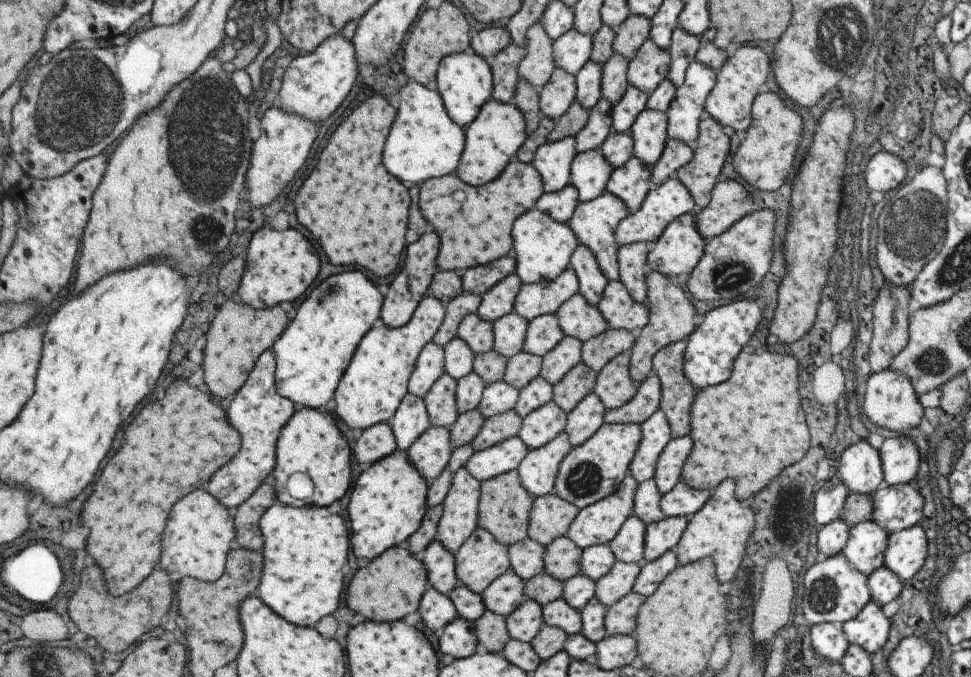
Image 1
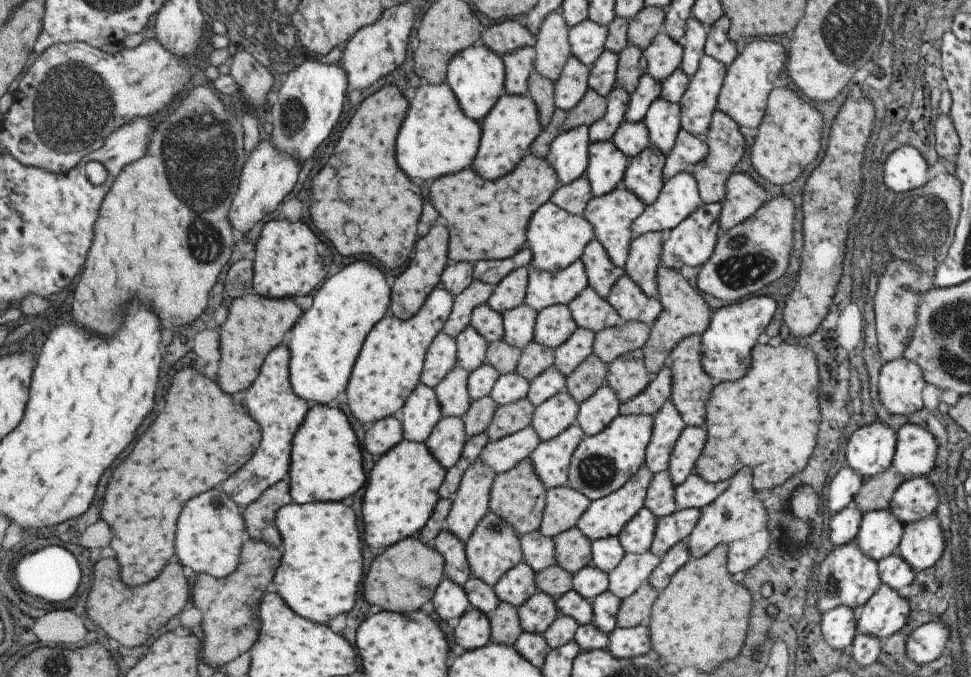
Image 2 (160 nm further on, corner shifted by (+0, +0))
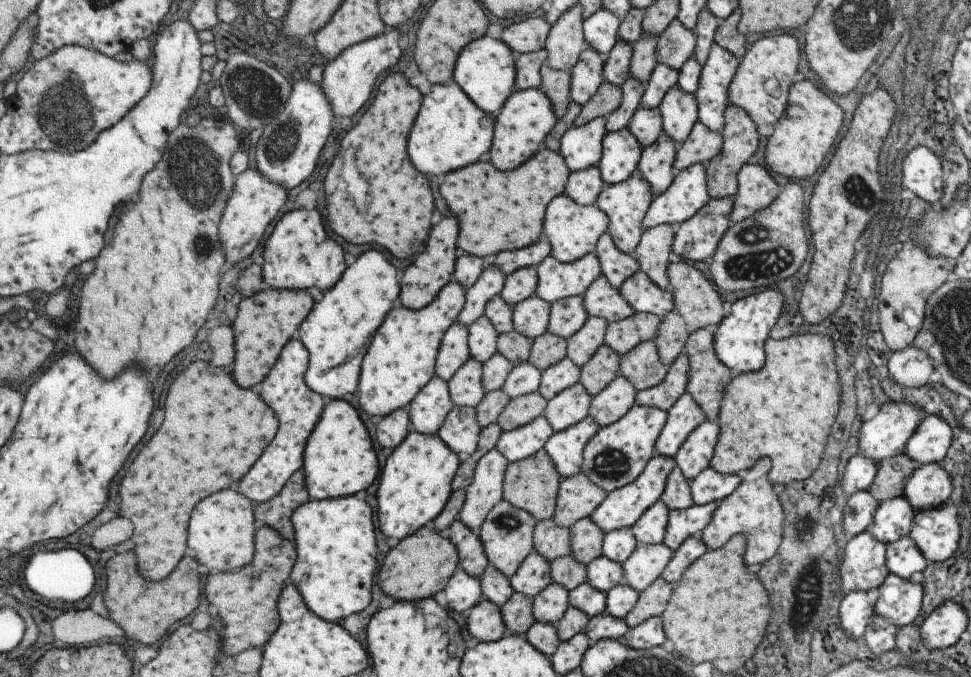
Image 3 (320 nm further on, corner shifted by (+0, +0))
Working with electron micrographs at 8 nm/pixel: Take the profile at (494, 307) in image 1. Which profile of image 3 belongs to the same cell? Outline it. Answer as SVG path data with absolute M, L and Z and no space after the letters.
M523 267L505 276L504 285L498 294L509 306L513 307L536 292L536 268Z

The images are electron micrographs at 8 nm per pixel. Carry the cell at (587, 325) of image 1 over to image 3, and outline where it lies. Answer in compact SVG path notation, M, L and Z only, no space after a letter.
M601 274L587 287L582 297L587 316L604 318L607 324L634 313L618 289L607 283Z

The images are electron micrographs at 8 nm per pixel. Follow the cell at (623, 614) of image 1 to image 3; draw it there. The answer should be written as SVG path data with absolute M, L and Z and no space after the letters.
M659 576L647 588L639 591L635 606L623 618L628 628L635 628L648 618L660 616L665 610L673 586L675 584Z

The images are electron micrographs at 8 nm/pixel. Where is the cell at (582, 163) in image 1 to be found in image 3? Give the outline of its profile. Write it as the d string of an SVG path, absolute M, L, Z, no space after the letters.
M627 127L604 134L601 156L596 164L604 184L615 184L635 174L642 150Z

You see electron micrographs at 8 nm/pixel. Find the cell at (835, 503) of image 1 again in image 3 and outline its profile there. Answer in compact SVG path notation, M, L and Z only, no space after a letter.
M857 453L851 456L843 468L842 478L839 481L843 493L851 496L855 492L869 488L877 468L878 464L869 458L863 458Z

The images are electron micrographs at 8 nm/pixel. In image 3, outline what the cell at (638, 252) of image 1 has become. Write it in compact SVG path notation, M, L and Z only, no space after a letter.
M660 224L645 229L631 254L643 271L660 289L668 289L670 284L666 270L672 259L672 242L676 227Z

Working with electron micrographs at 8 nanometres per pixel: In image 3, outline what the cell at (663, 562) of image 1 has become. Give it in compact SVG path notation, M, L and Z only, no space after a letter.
M700 534L687 537L672 551L672 557L661 571L660 577L671 584L678 583L687 567L707 550L705 543L700 539Z

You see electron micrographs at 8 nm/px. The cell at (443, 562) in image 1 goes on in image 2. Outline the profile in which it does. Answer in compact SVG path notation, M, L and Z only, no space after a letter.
M446 528L437 534L431 546L442 554L444 562L443 578L447 577L462 586L471 576L466 554L464 553L464 542L461 542Z

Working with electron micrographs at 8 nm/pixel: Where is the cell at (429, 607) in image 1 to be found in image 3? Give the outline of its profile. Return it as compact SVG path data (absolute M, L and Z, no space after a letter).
M457 566L447 581L443 594L447 600L445 608L450 612L465 612L467 608L475 606L481 598L480 584L477 578L467 574Z

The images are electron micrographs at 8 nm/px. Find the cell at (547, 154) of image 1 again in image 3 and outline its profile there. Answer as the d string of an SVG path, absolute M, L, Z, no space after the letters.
M598 117L583 126L563 132L558 151L570 172L596 165L601 156L605 134L605 117Z

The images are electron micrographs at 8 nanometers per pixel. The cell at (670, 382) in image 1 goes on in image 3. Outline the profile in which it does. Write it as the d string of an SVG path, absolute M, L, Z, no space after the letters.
M708 327L693 331L688 336L683 350L687 355L689 365L686 391L701 407L701 410L706 414L706 420L709 421L717 420L723 390L732 376L731 372L723 366L723 363L714 353L712 334L712 329Z

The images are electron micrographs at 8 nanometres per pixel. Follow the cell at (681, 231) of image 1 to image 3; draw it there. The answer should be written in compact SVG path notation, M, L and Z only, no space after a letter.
M710 198L686 221L676 226L672 242L672 258L676 260L707 260L731 224L731 198Z

